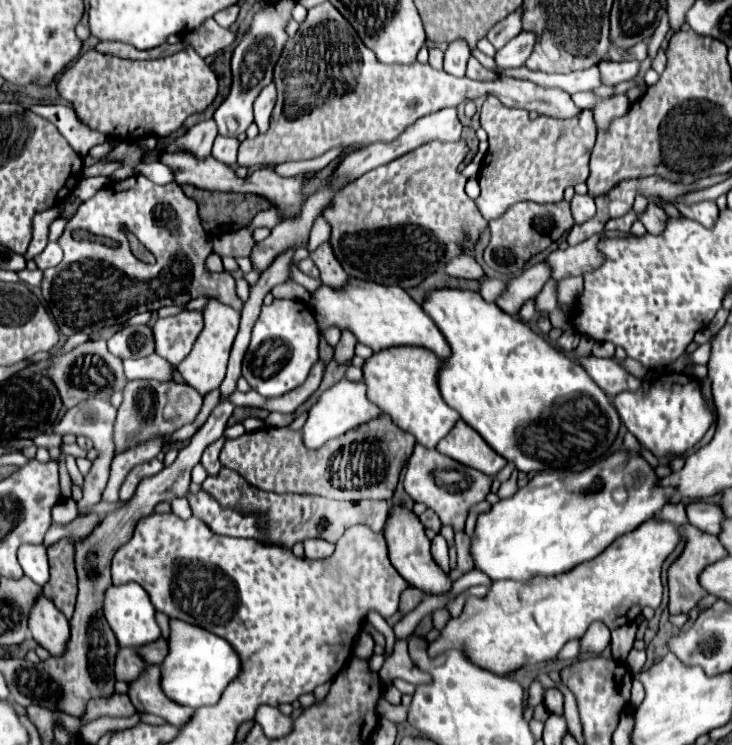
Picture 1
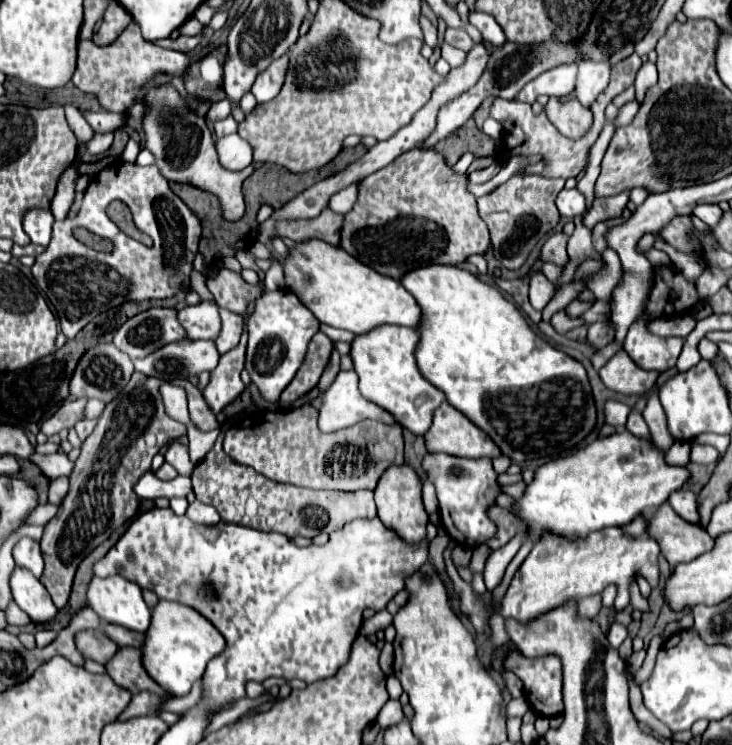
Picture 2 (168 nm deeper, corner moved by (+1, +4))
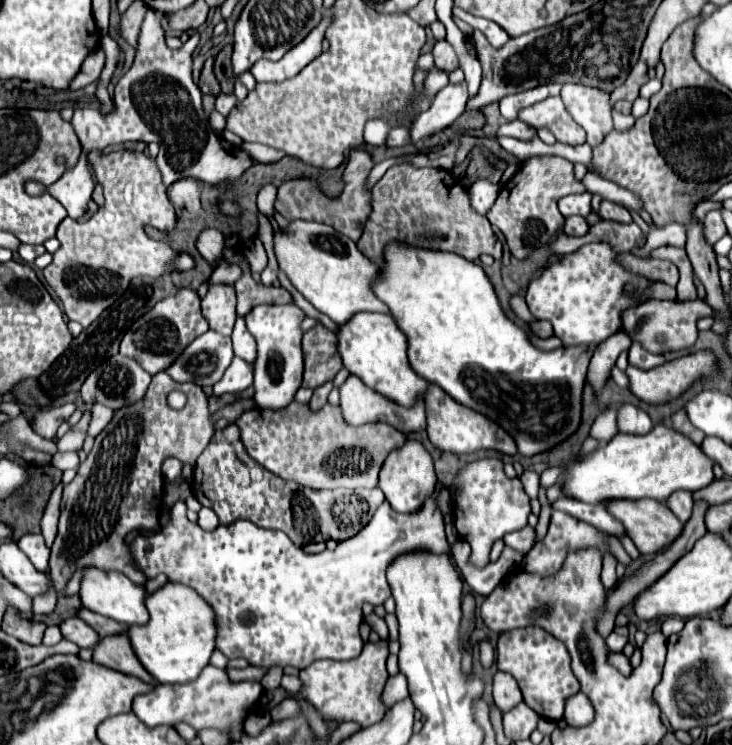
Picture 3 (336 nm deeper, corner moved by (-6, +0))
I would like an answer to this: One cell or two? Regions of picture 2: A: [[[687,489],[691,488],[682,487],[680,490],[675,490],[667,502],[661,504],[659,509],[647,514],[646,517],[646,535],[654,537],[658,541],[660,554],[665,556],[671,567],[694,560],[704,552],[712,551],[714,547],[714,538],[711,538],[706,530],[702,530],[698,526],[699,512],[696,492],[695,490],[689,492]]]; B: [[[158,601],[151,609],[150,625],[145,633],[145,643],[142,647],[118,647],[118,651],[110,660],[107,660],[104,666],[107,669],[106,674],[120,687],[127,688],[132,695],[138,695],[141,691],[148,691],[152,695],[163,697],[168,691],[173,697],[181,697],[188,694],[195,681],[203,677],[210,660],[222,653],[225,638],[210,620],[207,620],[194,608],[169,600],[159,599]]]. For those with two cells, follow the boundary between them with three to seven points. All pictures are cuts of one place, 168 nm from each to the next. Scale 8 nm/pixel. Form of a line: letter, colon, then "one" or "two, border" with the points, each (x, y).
A: two, border (668, 502), (684, 519), (697, 524)
B: two, border (140, 648), (139, 651), (144, 670), (164, 692)

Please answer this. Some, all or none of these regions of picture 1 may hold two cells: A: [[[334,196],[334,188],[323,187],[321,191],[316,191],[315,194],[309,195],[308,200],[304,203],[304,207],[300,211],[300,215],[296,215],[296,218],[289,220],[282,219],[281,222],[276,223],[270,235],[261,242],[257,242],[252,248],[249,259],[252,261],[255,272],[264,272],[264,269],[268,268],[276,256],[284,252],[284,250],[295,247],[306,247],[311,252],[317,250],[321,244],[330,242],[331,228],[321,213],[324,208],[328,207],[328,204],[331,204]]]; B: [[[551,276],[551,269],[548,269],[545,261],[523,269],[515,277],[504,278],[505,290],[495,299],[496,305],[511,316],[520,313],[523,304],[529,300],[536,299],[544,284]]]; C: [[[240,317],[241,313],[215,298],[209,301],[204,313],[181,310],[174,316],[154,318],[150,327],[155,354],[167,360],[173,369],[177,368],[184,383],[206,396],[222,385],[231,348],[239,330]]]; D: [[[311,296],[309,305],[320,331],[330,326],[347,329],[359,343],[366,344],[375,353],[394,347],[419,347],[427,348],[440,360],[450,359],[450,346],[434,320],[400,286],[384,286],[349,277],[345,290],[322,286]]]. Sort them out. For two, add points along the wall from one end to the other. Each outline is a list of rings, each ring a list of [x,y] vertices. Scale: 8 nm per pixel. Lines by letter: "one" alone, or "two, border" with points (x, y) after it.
A: two, border (320, 214), (313, 221), (309, 229), (306, 246)
B: one
C: two, border (204, 313), (202, 326), (195, 342), (189, 353), (177, 367)
D: one

